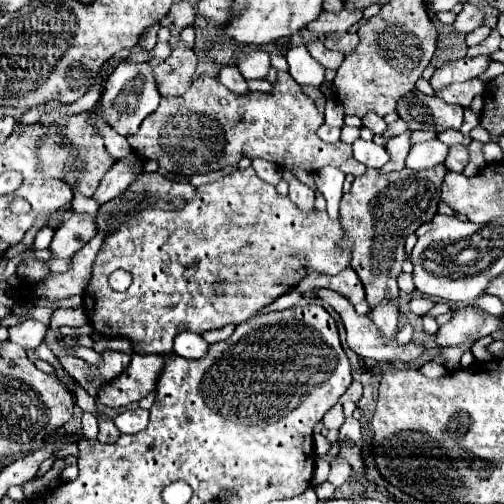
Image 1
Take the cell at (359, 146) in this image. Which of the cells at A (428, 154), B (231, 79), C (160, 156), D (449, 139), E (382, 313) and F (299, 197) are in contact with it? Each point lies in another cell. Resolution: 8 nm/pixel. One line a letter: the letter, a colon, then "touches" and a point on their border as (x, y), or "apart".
A: apart
B: apart
C: touches (356, 159)
D: apart
E: apart
F: apart

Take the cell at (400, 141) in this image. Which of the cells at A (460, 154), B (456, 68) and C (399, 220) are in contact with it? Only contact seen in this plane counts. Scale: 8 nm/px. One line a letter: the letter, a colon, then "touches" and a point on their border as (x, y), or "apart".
A: apart
B: apart
C: touches (390, 171)

